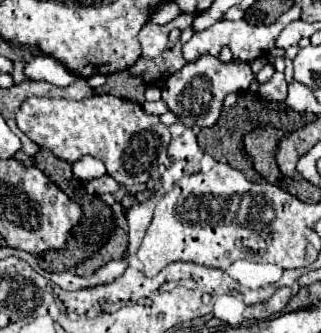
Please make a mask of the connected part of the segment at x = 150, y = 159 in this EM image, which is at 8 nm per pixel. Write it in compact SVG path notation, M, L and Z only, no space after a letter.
M93 95L81 101L75 99L51 99L51 97L29 97L21 103L17 111L17 127L39 147L53 151L55 157L69 163L77 163L85 155L101 159L107 167L107 173L121 185L131 187L135 183L145 183L157 171L159 165L167 165L167 145L171 141L169 127L159 121L157 115L149 115L135 101L121 99L115 95Z

